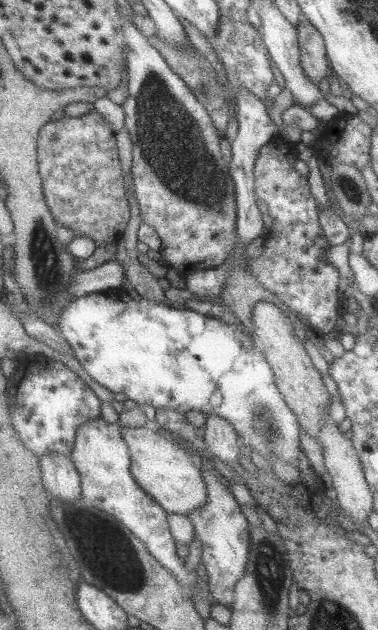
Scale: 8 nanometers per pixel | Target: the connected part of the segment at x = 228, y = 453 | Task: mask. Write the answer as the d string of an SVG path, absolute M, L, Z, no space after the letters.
M206 416L203 438L208 451L214 454L213 461L234 463L237 461L239 449L237 447L238 434L229 422L219 416Z

